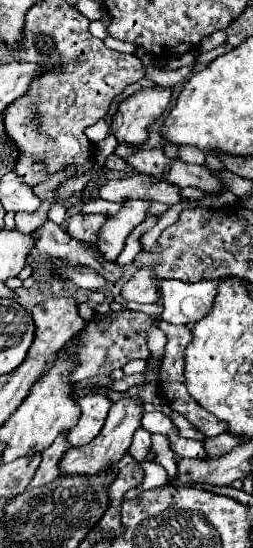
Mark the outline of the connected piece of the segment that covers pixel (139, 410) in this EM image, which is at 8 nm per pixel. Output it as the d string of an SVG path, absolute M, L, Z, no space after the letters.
M121 398L117 402L113 402L105 426L99 432L99 436L95 436L89 444L79 446L79 448L69 448L61 460L61 474L83 474L83 476L95 476L99 470L109 468L111 464L119 462L125 454L127 448L131 446L131 438L133 432L141 426L141 416L143 416L143 400L139 398Z

